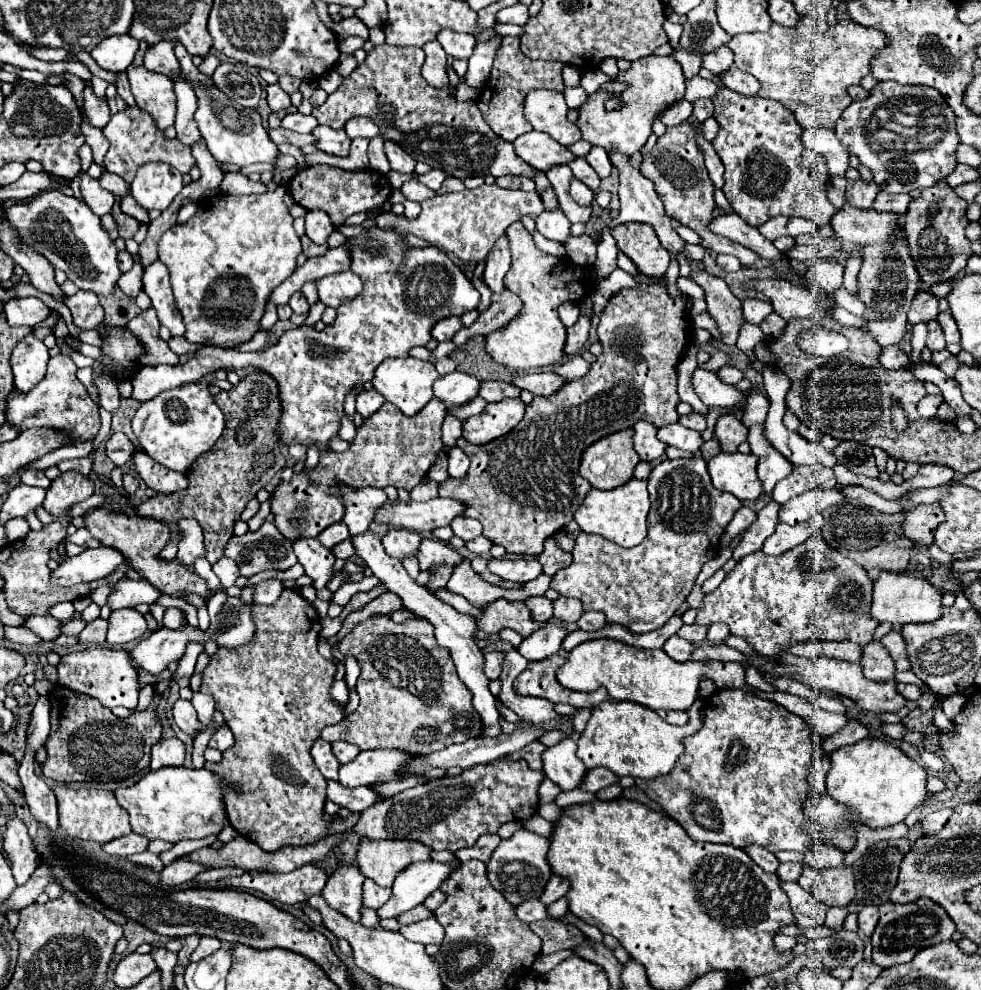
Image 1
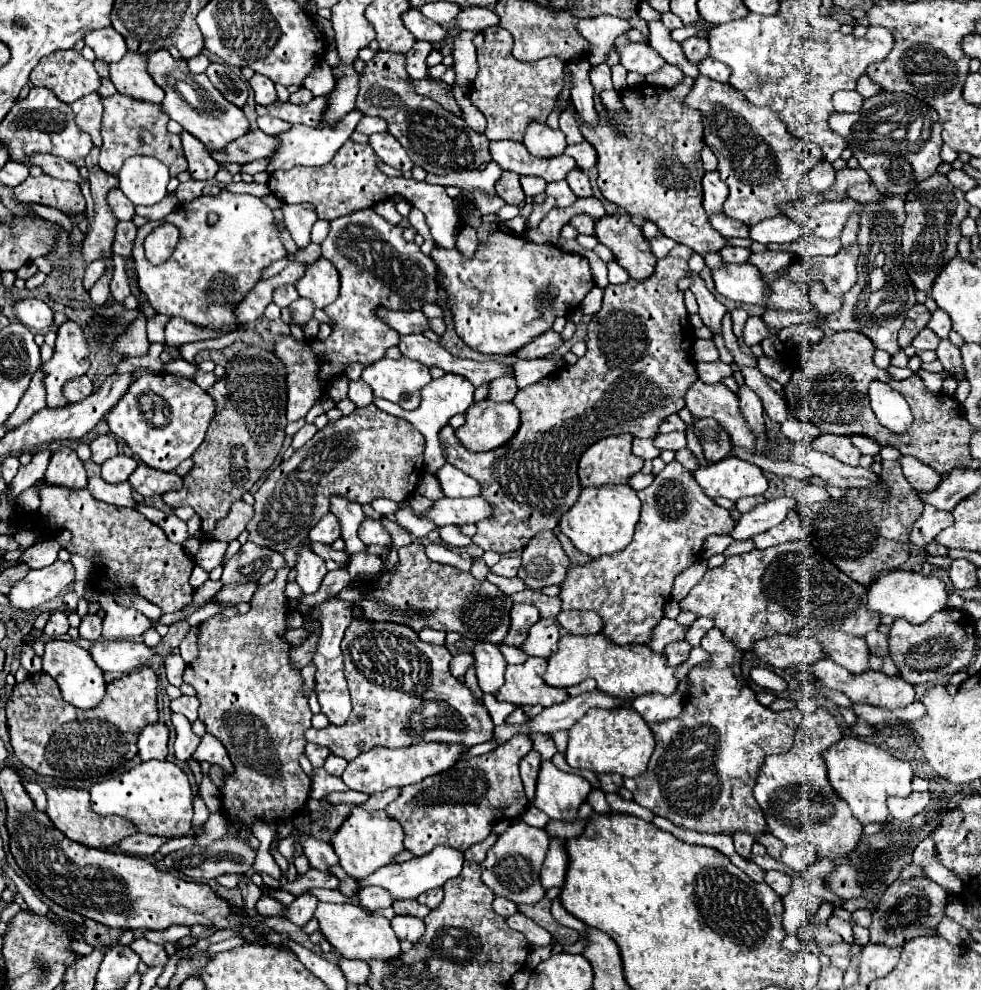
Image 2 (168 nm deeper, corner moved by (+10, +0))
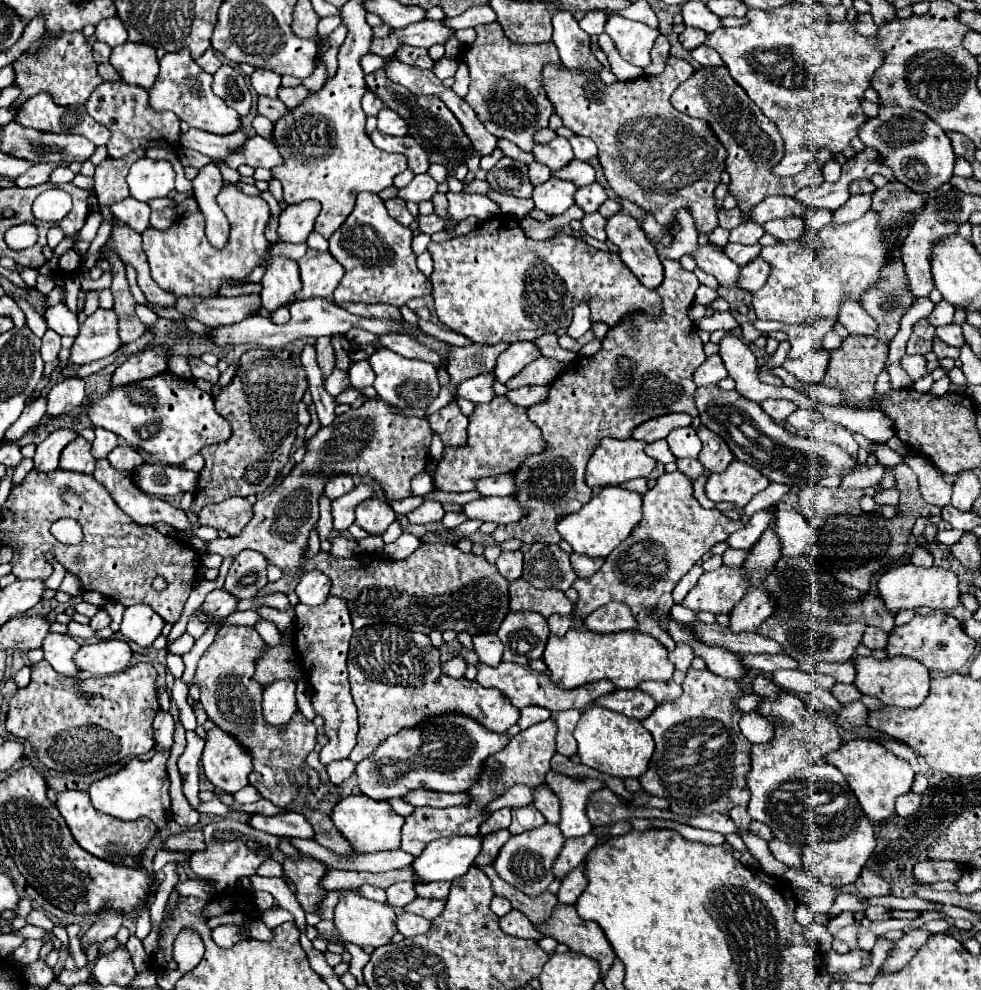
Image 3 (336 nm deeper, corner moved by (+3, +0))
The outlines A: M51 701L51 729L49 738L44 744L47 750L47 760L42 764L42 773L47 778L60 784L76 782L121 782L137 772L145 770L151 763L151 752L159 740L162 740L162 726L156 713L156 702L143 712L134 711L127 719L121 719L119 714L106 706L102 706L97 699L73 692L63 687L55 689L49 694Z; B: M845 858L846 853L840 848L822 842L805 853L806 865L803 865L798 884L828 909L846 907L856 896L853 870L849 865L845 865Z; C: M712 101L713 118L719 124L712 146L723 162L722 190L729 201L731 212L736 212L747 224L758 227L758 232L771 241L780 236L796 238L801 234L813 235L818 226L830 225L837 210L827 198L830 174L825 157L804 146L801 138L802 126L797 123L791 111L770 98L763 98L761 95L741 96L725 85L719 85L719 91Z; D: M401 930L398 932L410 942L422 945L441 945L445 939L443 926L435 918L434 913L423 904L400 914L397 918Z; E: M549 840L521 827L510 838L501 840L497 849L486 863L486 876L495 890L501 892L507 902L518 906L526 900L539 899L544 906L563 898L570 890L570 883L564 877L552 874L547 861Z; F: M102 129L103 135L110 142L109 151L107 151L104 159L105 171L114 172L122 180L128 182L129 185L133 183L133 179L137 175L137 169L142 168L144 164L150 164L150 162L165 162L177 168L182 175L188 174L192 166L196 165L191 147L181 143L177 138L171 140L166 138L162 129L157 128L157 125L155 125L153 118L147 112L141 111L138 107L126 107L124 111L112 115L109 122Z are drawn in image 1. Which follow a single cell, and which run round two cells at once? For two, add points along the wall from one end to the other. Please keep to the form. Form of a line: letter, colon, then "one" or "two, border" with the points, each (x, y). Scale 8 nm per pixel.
A: one
B: two, border (806, 865), (819, 868), (844, 865)
C: two, border (758, 227), (774, 216), (800, 216), (808, 219), (816, 227)
D: two, border (433, 915), (417, 921), (401, 927)
E: two, border (552, 874), (544, 886), (538, 898)
F: one

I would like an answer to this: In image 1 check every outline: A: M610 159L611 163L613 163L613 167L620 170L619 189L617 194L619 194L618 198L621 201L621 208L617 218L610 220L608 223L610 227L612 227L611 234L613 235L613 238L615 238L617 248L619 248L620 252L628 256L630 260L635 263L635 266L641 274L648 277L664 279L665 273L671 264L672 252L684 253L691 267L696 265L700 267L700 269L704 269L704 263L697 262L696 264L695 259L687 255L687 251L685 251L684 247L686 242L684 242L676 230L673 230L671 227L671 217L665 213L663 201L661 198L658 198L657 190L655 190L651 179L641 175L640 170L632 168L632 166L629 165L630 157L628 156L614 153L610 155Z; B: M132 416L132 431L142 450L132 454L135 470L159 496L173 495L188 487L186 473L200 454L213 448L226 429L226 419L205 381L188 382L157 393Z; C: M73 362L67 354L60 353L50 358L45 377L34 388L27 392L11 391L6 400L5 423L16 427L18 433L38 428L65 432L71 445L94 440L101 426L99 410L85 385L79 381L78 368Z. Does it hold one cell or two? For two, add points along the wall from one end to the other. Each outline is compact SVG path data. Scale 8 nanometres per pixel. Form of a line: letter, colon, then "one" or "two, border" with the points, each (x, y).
A: two, border (612, 227), (629, 221), (646, 223), (654, 230), (659, 241), (671, 252)
B: two, border (141, 450), (163, 466), (185, 473)
C: one

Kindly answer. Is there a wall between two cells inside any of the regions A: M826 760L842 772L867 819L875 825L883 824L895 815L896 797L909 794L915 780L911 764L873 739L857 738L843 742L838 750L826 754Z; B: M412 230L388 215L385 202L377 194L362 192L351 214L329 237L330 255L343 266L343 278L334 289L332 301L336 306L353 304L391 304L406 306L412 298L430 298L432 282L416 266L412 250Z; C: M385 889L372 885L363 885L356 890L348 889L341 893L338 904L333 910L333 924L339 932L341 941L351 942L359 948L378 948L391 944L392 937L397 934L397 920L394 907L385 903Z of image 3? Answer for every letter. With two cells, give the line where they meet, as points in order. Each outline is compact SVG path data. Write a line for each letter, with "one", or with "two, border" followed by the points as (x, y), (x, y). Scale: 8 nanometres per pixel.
A: one
B: one
C: two, border (355, 890), (362, 896), (384, 903)

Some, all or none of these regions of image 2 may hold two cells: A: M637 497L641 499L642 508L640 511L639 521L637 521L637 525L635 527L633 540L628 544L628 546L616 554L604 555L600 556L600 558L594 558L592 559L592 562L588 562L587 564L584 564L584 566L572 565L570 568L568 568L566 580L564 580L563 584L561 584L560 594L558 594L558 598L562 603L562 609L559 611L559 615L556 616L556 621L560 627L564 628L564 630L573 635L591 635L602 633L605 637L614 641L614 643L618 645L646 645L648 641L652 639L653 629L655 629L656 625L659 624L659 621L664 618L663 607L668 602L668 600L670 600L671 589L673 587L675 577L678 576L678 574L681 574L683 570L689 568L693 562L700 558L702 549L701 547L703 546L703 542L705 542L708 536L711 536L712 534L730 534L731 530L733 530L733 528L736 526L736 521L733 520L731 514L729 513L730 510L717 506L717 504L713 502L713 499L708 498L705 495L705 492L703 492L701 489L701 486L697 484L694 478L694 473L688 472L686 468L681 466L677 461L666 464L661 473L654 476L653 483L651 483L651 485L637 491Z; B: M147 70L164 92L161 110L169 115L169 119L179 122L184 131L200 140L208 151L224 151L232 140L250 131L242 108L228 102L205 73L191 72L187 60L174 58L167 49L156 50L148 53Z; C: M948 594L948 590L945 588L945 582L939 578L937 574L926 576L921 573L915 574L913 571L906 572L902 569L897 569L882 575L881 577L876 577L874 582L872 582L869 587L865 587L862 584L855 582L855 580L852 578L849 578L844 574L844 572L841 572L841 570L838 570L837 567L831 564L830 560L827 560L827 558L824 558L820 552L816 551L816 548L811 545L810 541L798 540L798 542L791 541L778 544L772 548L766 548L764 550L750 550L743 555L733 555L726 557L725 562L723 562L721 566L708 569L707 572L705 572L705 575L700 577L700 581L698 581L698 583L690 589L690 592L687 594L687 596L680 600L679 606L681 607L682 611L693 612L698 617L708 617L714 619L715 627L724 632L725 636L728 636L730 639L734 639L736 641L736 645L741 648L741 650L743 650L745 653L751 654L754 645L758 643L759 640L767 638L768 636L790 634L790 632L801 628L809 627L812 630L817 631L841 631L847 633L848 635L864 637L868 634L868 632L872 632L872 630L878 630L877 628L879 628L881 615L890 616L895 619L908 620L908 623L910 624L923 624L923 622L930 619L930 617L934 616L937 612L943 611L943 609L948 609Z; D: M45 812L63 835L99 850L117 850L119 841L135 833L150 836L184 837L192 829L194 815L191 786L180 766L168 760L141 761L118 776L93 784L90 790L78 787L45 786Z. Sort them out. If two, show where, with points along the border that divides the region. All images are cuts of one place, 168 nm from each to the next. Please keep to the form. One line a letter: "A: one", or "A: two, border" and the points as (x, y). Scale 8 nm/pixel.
A: two, border (562, 609), (594, 610), (602, 619), (602, 632)
B: one
C: two, border (868, 587), (866, 589), (866, 605), (880, 615)
D: two, border (88, 790), (90, 807), (95, 812), (100, 815), (114, 814), (124, 817), (137, 831)

